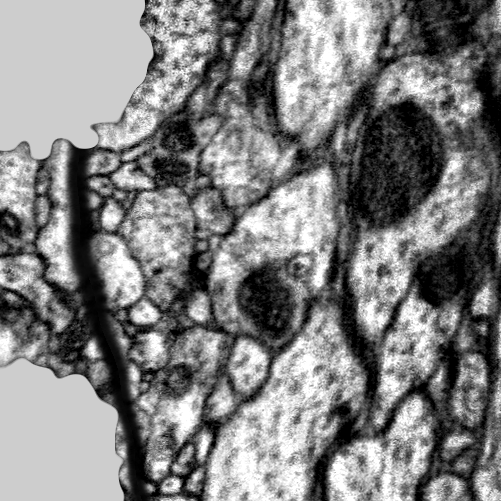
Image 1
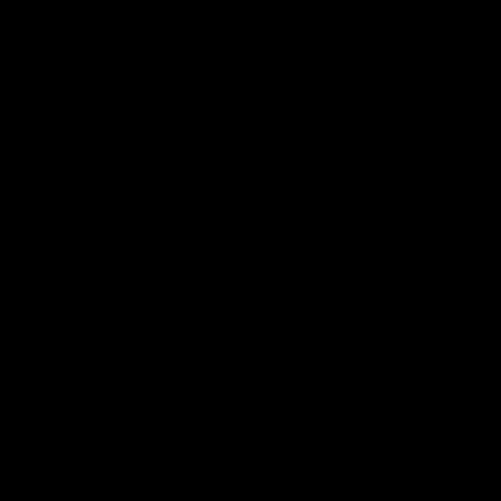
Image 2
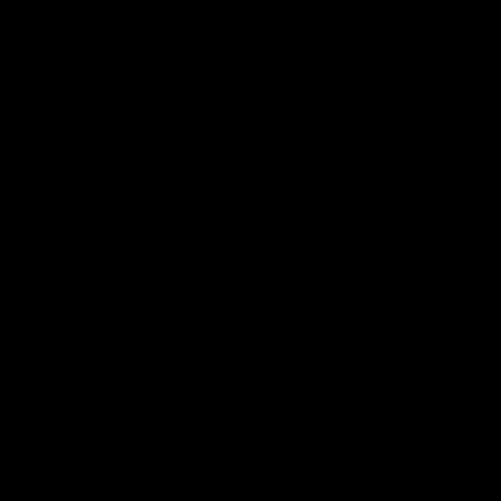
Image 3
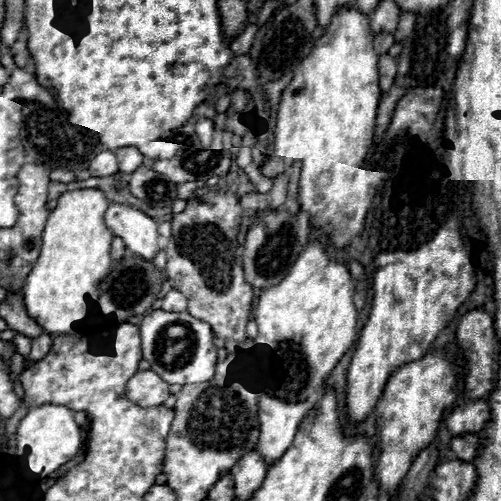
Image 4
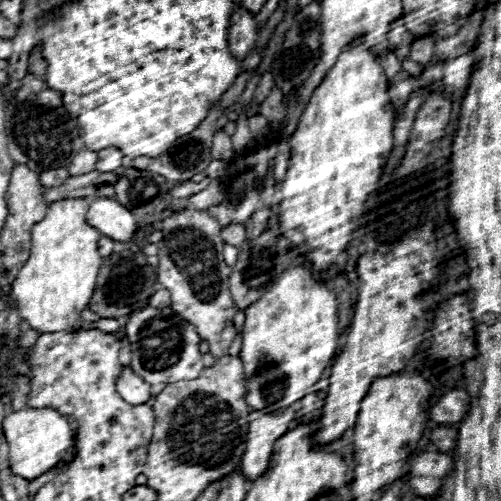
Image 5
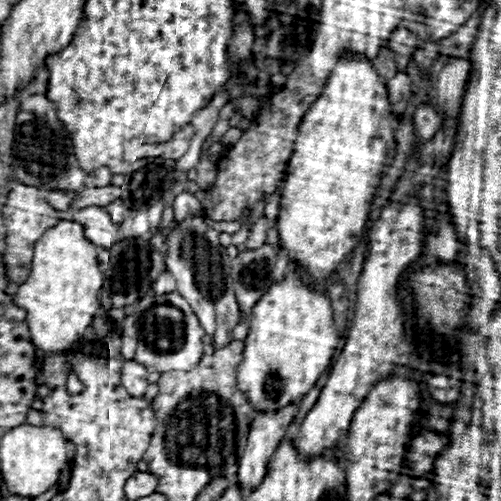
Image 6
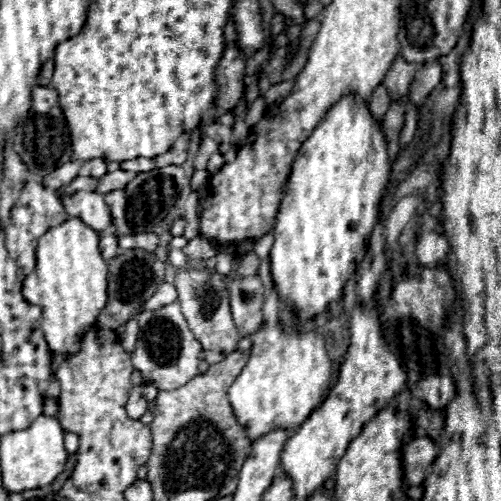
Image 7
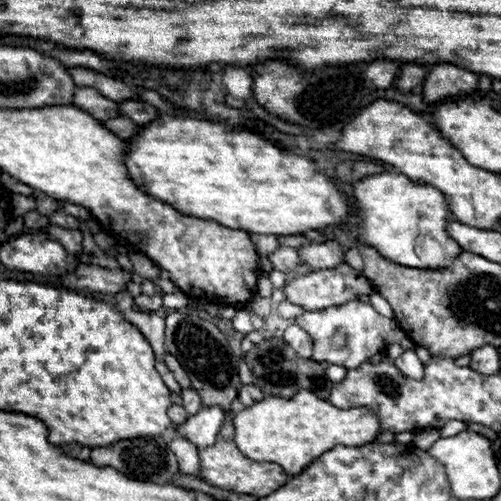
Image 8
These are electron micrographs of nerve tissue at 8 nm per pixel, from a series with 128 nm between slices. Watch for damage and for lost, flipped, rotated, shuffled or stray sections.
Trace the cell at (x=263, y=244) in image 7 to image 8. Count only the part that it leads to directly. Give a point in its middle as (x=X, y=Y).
(x=265, y=244)

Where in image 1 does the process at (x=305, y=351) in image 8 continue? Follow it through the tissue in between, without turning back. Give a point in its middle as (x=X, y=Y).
(x=144, y=314)

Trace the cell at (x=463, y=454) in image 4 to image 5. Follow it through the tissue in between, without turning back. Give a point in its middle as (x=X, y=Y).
(x=443, y=437)

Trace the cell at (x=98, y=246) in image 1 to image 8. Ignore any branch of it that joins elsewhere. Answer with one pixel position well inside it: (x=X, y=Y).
(x=202, y=429)

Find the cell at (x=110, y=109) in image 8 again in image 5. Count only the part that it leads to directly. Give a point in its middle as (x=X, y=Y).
(x=398, y=40)

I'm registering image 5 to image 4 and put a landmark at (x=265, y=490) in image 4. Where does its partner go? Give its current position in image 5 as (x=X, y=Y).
(x=251, y=487)

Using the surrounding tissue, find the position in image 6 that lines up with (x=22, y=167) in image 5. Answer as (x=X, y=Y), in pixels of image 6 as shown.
(x=20, y=180)

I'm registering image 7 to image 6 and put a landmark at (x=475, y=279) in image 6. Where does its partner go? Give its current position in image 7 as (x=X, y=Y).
(x=473, y=292)

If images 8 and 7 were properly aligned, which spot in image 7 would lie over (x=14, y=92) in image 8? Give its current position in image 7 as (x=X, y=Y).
(x=412, y=16)

